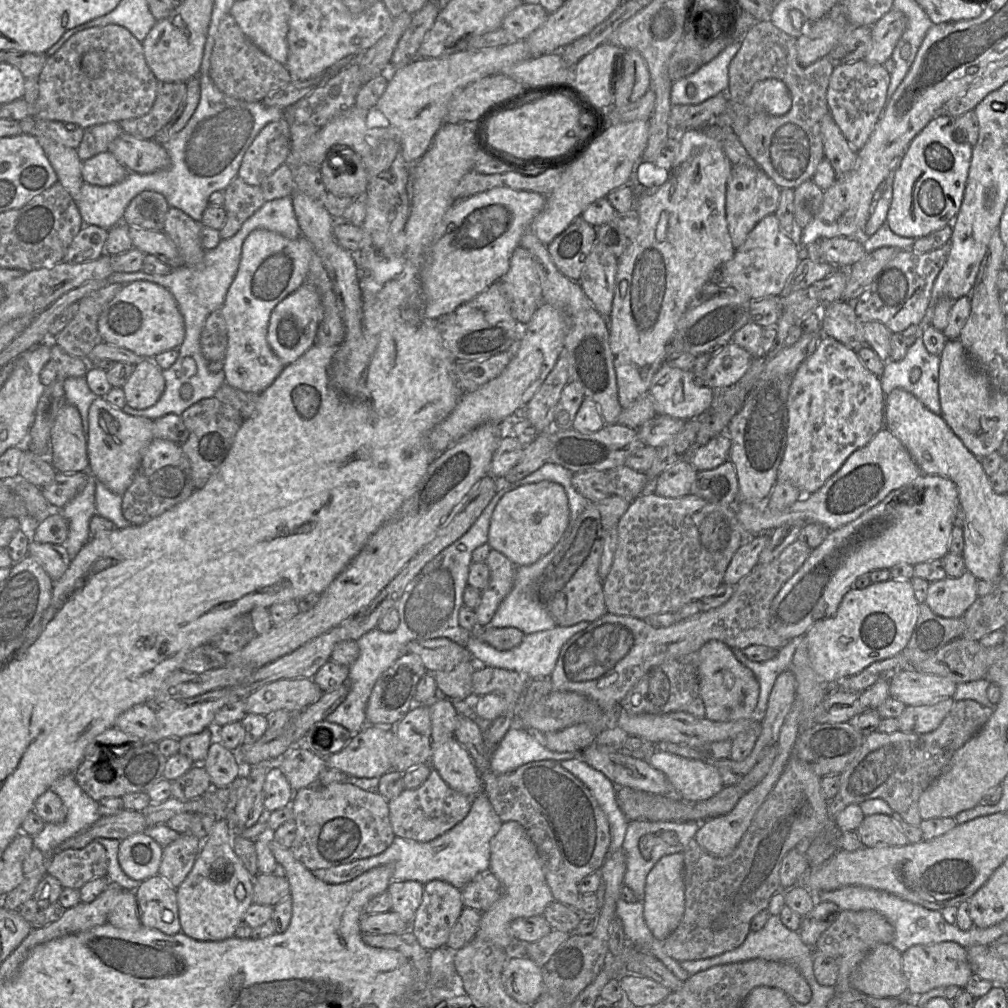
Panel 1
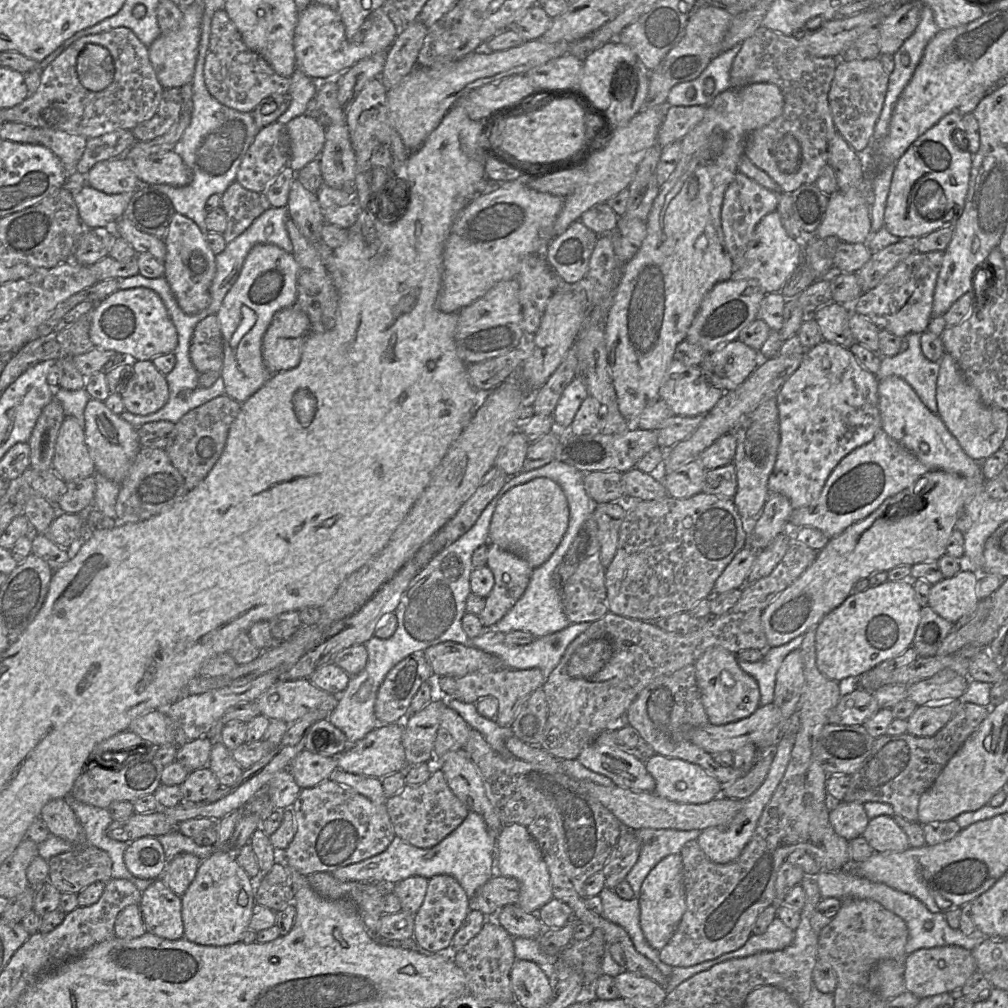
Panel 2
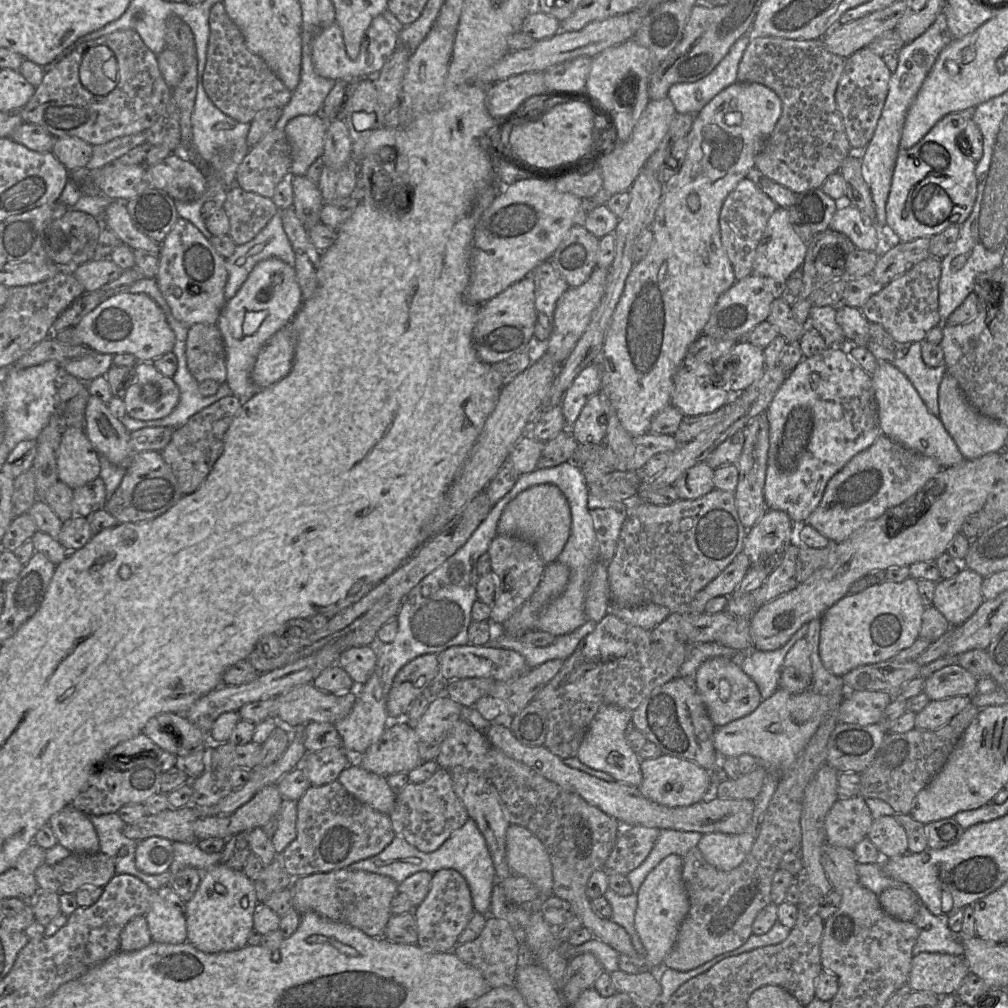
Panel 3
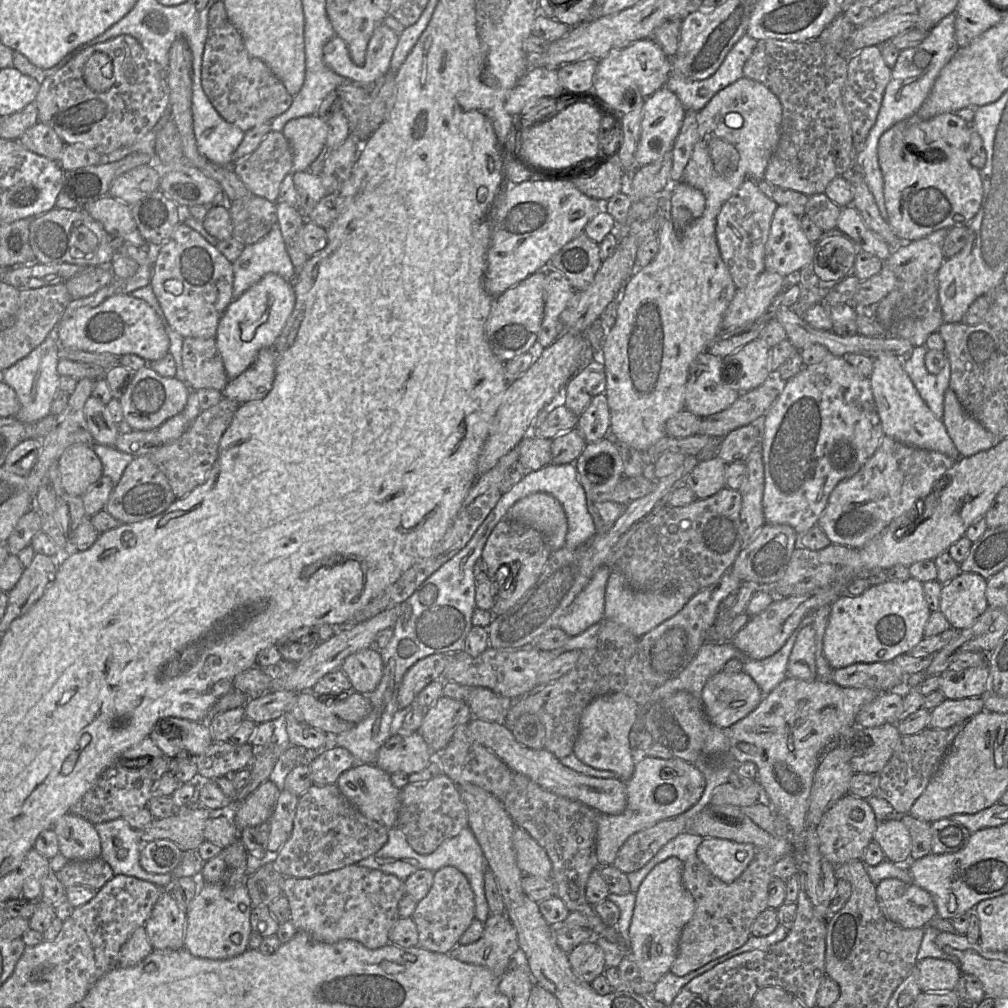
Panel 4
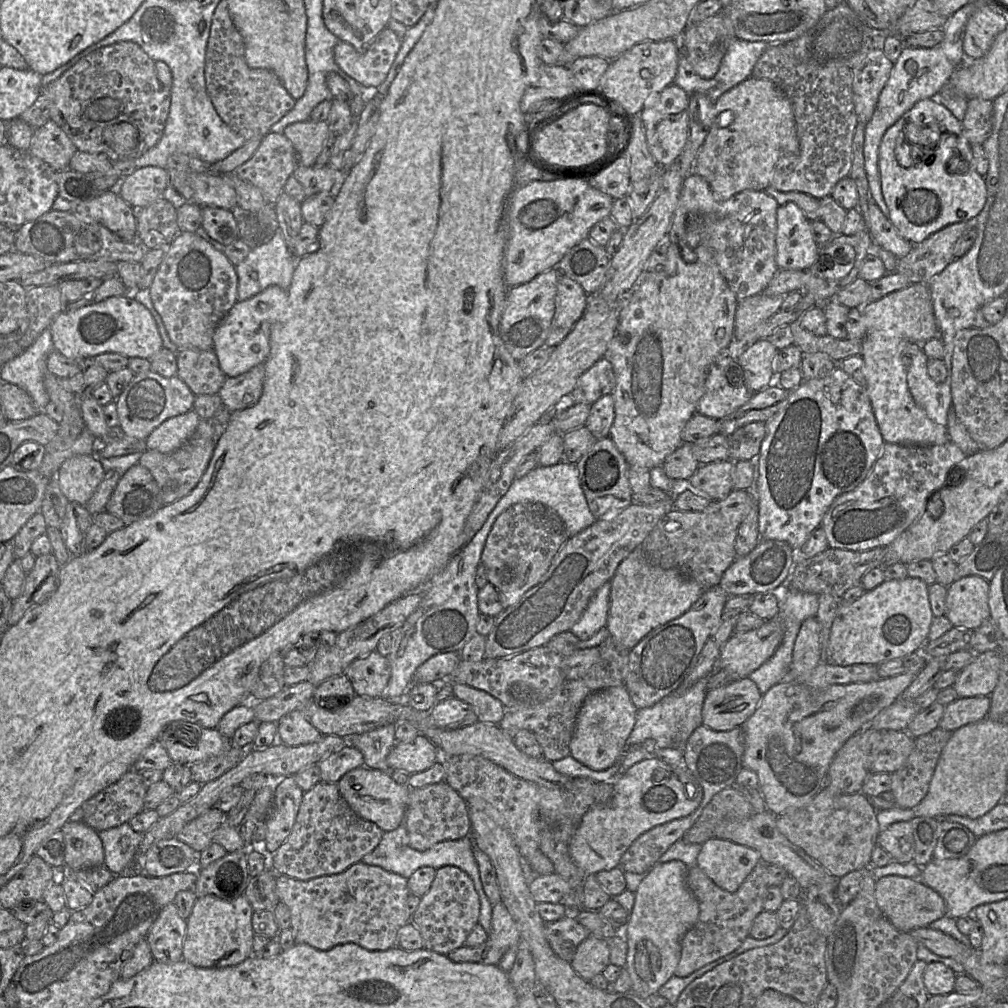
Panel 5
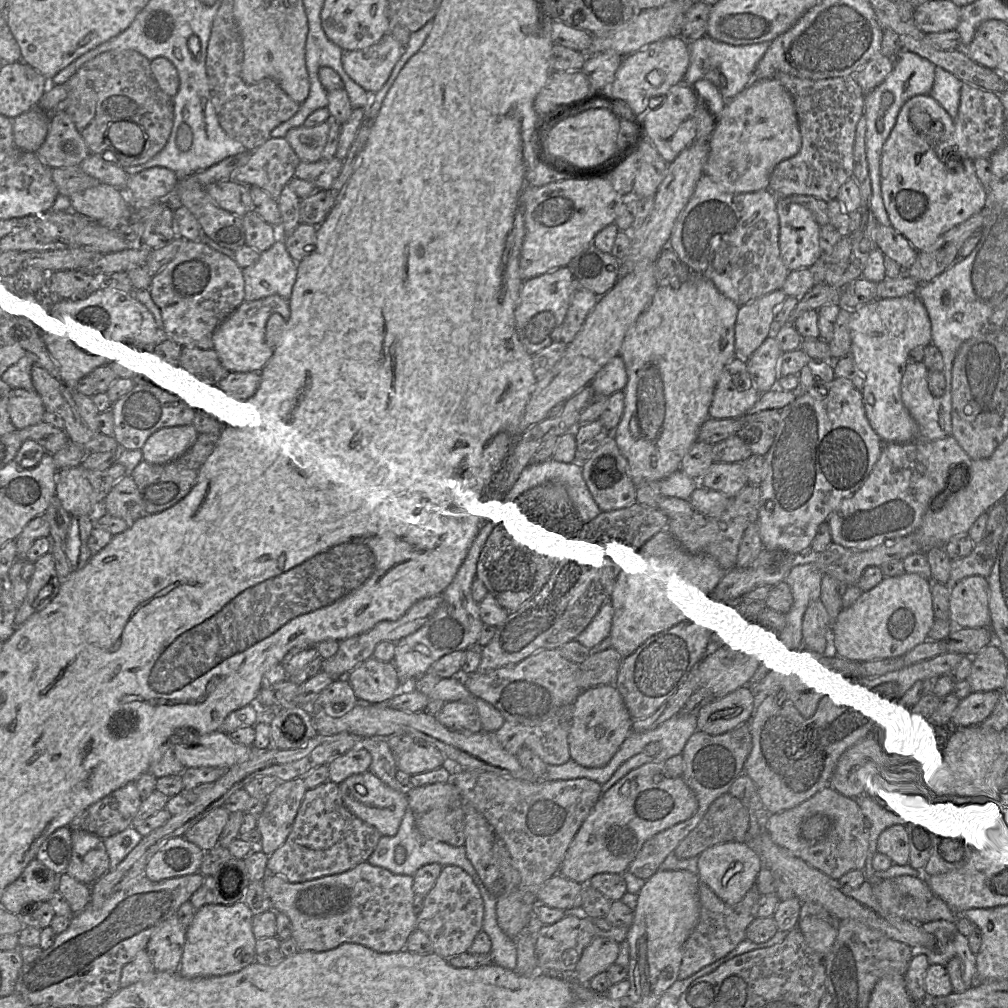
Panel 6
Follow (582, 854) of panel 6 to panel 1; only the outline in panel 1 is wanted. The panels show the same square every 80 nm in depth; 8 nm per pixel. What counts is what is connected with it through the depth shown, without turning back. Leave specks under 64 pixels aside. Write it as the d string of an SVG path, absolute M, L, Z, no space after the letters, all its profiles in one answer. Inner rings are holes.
M654 749L648 763L663 772L675 793L686 802L707 800L723 786L718 770L710 763Z

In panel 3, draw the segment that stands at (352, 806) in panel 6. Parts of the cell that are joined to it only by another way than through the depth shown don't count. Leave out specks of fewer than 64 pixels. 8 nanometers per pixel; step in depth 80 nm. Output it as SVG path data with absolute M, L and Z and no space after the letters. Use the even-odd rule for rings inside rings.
M356 760L340 773L337 781L359 801L378 812L391 814L397 794L386 777L365 770Z

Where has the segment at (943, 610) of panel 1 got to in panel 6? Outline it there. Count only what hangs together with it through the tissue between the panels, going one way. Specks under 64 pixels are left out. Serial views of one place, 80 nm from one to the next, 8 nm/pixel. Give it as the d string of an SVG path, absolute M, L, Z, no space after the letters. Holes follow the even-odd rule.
M969 576L950 586L949 621L953 629L990 628L986 578Z

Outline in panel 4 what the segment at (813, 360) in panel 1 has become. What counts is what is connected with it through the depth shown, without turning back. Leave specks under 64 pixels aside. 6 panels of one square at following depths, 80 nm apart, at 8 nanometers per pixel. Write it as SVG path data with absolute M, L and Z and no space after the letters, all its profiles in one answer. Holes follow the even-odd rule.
M830 353L820 363L804 366L796 376L782 383L777 400L764 419L755 424L762 429L765 523L789 525L799 536L817 525L833 489L861 469L884 436L870 379L859 374L844 357Z

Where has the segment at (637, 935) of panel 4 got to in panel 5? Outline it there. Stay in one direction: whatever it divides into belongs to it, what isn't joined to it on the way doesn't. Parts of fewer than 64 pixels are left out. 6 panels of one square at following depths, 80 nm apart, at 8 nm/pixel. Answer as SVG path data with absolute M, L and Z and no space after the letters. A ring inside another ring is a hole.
M679 860L656 864L635 892L635 903L622 934L628 944L625 968L631 978L631 991L644 1000L674 975L681 958L681 940L698 920L699 903L688 888L688 871Z

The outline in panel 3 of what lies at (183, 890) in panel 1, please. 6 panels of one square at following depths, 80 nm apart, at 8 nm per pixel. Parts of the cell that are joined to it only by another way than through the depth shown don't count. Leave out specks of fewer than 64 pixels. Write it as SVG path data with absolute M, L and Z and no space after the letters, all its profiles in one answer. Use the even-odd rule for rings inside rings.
M276 784L263 787L229 816L229 836L262 828L270 819L277 817L282 800ZM215 863L202 873L199 886L193 897L186 902L187 941L205 953L234 951L248 945L247 940L253 930L253 913L258 904L255 886L243 871L231 869Z

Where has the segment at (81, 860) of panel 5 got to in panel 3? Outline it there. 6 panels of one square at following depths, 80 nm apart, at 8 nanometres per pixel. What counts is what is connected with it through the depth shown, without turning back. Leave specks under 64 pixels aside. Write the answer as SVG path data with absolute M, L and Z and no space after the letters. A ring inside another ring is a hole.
M72 805L65 806L49 819L60 845L75 853L97 853L100 851L97 832L85 813Z

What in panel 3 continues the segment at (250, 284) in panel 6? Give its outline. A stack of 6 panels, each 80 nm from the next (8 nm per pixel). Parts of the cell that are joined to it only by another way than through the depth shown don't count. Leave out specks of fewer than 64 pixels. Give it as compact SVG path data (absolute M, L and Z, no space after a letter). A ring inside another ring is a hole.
M279 211L251 241L237 245L233 255L226 259L228 279L224 292L227 301L236 295L256 264L268 258L278 258L295 267L295 254Z

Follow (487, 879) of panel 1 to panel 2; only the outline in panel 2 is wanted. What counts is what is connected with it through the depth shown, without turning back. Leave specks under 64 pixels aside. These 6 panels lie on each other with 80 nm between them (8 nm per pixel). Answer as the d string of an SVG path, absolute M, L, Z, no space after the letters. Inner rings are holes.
M495 874L469 898L469 907L493 918L505 905L516 904L520 884L512 877Z

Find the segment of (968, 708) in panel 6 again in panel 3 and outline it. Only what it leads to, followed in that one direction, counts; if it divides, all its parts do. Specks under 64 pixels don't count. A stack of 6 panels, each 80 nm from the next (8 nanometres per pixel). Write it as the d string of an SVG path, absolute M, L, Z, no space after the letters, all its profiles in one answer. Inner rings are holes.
M956 696L930 701L915 715L914 729L934 731L946 725L969 703L971 696Z

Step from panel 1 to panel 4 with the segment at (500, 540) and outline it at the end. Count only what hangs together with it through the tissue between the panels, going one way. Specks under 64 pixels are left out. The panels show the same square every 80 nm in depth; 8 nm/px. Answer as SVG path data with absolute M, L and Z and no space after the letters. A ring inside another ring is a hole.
M537 492L522 498L509 509L506 518L541 532L551 552L565 546L567 515L562 504L548 493Z

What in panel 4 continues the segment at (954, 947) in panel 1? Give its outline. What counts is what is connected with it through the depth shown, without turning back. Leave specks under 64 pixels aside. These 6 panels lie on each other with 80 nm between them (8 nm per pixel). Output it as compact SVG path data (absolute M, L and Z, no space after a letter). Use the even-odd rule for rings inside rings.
M927 957L916 963L918 984L922 992L950 992L955 990L962 975L958 965L949 960Z

